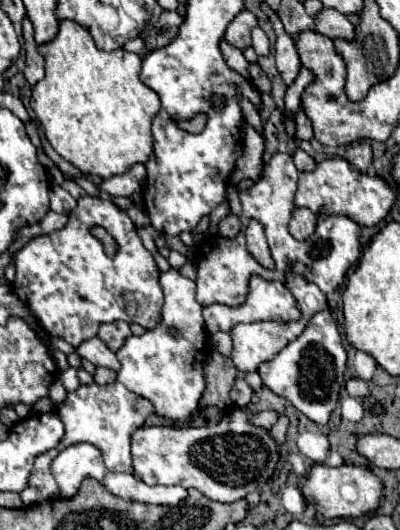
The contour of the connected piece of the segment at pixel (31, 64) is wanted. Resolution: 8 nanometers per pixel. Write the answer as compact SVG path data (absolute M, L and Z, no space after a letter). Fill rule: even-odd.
M27 16L23 18L23 40L25 40L25 52L27 52L27 62L25 62L23 74L25 74L27 82L31 86L35 86L45 76L45 70L43 70L45 60L37 52L37 42L33 38L33 26L31 26L31 20Z

